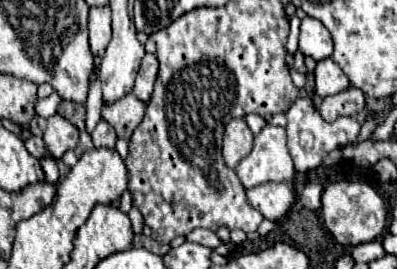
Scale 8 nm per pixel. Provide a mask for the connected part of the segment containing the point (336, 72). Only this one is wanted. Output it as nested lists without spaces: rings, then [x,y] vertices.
[[[332,59],[318,61],[314,77],[316,77],[316,93],[320,97],[336,95],[336,93],[342,93],[350,87],[348,77],[344,75],[344,71]]]

